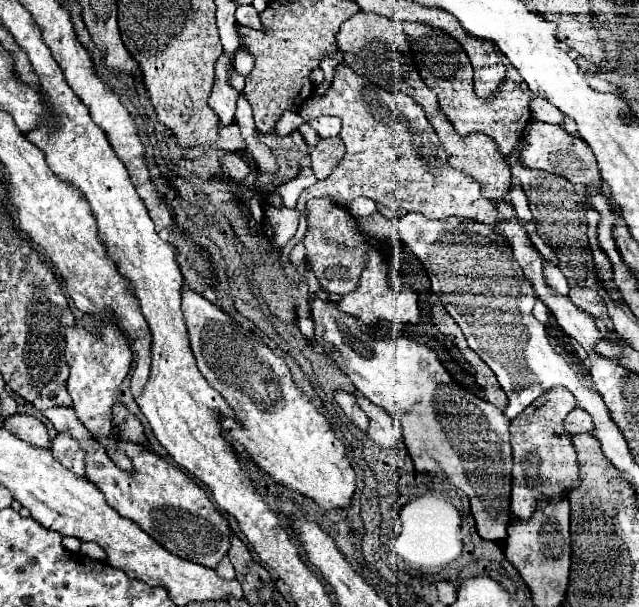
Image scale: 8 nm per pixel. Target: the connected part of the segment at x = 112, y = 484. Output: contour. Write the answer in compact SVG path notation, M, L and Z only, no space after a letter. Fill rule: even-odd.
M52 408L46 412L46 416L50 418L50 422L58 432L68 430L68 434L72 434L72 438L76 438L80 446L84 446L86 478L104 492L106 502L120 516L136 522L160 546L164 546L168 552L184 560L214 568L226 556L226 552L230 550L228 520L208 500L206 492L196 482L192 482L178 466L168 464L164 458L160 458L158 454L140 444L120 440L118 448L124 450L126 456L130 456L132 460L132 470L130 472L122 470L108 458L106 450L92 438L90 430L82 426L72 408Z

